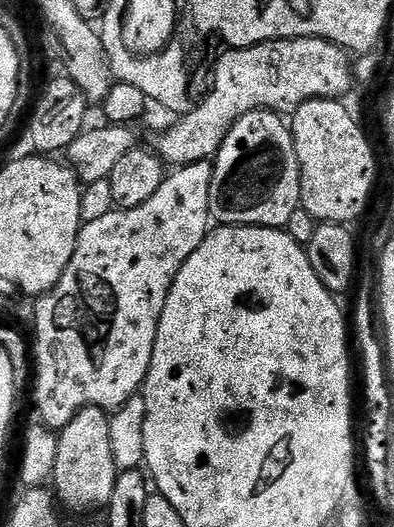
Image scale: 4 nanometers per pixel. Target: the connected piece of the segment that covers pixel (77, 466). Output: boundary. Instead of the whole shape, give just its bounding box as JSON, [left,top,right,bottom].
[51,405,118,510]

